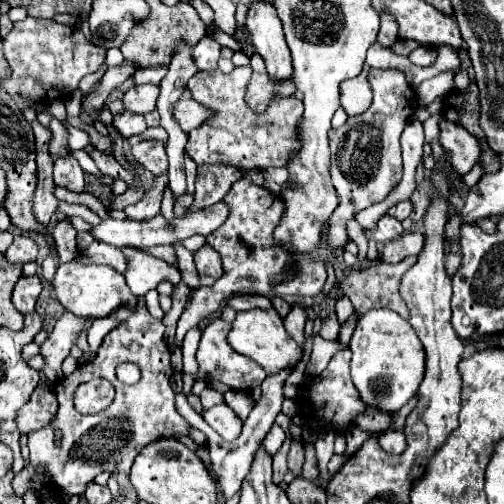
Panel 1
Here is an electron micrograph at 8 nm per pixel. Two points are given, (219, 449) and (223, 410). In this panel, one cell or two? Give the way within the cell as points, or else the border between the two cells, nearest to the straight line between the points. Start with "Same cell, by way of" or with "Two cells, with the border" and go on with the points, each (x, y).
Two cells, with the border (202, 415), (206, 423), (227, 442), (232, 442), (240, 436), (243, 422)

